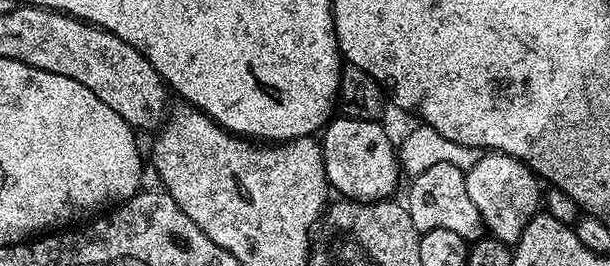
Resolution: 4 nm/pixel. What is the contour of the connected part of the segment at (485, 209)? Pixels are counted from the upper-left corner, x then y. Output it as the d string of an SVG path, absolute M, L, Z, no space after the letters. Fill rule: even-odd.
M493 151L480 155L478 162L466 169L465 175L469 198L481 214L484 229L496 240L512 246L518 245L522 241L525 226L531 224L541 208L539 177L522 160L507 156L504 152Z

